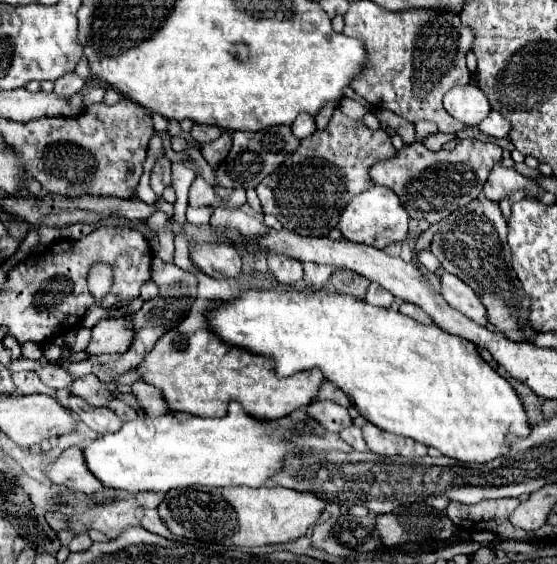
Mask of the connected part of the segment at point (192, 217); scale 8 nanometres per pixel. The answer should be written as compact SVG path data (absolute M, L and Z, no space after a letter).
M203 206L203 208L187 208L187 222L191 224L209 224L209 218L211 218L211 212L213 208L209 206Z

